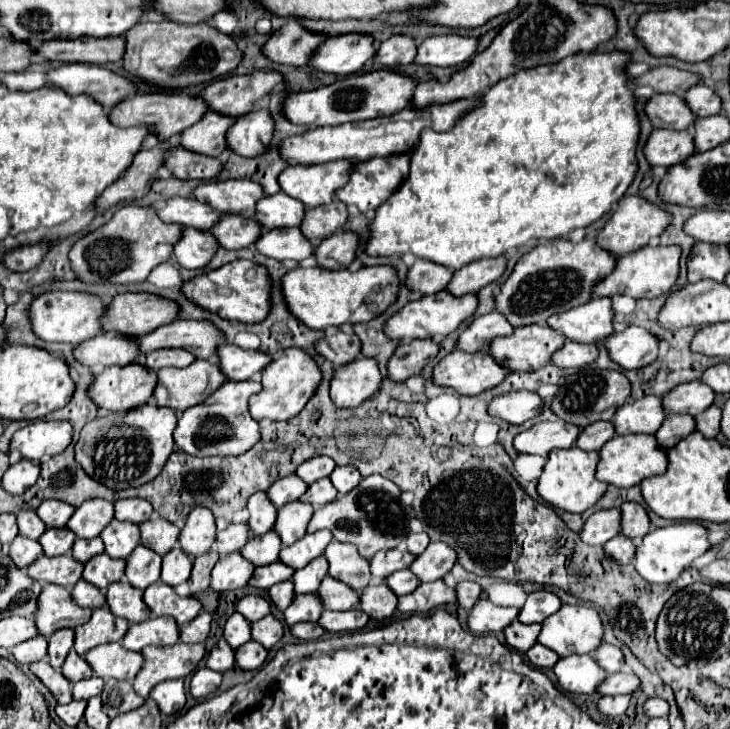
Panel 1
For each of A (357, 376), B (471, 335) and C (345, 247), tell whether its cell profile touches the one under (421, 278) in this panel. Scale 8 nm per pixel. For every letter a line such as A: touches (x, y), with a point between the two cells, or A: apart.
A: apart
B: apart
C: apart

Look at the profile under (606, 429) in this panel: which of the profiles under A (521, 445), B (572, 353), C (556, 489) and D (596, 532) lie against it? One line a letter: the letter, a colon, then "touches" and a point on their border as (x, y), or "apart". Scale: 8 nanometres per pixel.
A: touches (577, 437)
B: apart
C: touches (586, 450)
D: apart

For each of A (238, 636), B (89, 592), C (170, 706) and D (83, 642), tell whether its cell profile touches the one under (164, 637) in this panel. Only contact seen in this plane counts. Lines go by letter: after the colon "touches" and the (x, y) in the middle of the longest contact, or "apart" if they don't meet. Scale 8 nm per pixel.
A: apart
B: apart
C: apart
D: touches (125, 633)

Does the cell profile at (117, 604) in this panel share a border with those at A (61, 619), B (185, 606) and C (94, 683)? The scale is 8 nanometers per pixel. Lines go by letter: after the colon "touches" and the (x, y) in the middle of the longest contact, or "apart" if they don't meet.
A: apart
B: touches (146, 604)
C: apart

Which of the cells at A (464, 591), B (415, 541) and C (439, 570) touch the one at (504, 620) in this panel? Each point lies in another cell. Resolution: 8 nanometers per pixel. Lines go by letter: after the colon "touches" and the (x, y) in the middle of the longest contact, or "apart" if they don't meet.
A: touches (472, 606)
B: apart
C: apart

